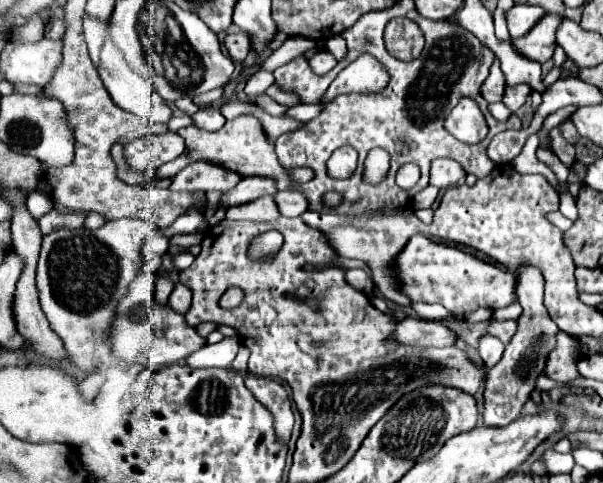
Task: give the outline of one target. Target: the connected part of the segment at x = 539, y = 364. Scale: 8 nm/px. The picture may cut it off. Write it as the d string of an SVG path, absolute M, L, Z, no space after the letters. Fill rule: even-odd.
M534 266L520 268L516 294L524 312L516 320L518 330L512 336L510 344L506 346L502 360L494 368L490 368L486 376L486 388L484 388L484 424L486 426L508 426L512 420L520 416L522 406L526 404L532 390L536 388L536 378L544 374L548 354L554 350L556 334L560 332L560 328L550 318L544 306L544 278L540 270L536 270Z

